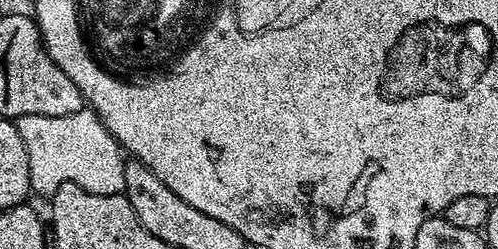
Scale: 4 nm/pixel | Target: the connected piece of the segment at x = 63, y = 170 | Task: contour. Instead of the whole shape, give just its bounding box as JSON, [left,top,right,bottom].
[17,106,127,198]

